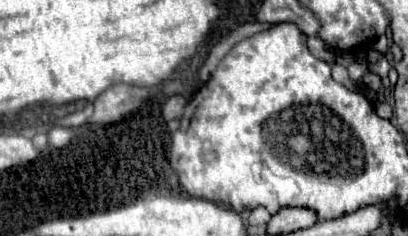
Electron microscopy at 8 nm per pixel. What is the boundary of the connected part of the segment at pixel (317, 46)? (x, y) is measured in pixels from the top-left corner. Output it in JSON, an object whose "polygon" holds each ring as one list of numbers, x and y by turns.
{"polygon":[[306,37,306,44,313,55,316,55,319,59,328,60,327,57,335,55,334,51,327,49,325,43,318,38]]}

